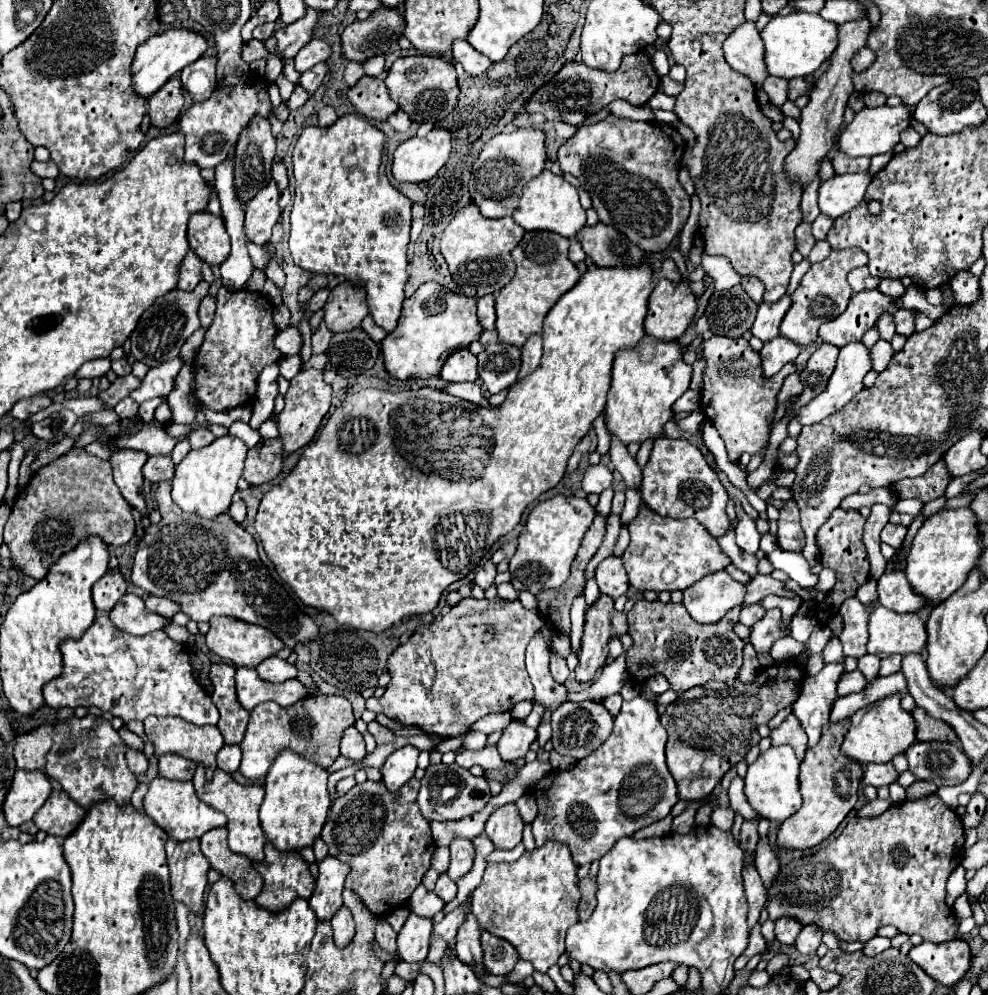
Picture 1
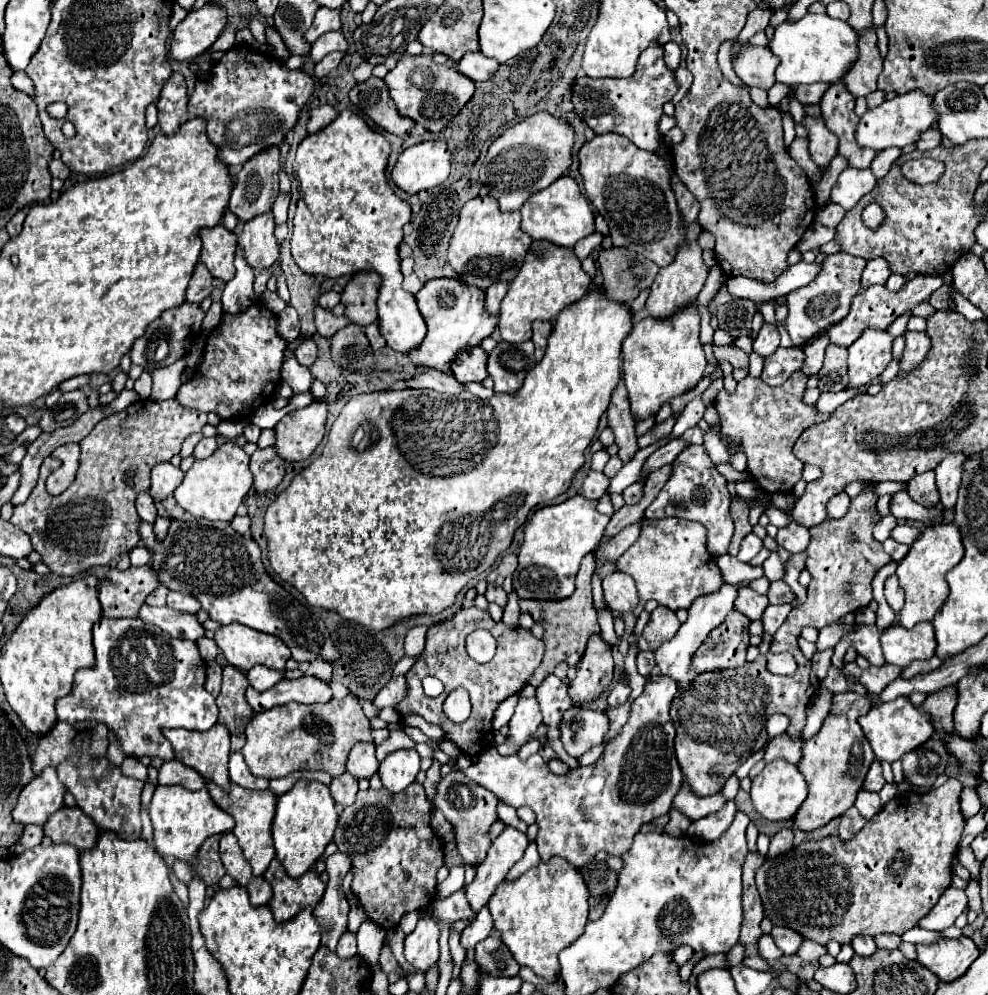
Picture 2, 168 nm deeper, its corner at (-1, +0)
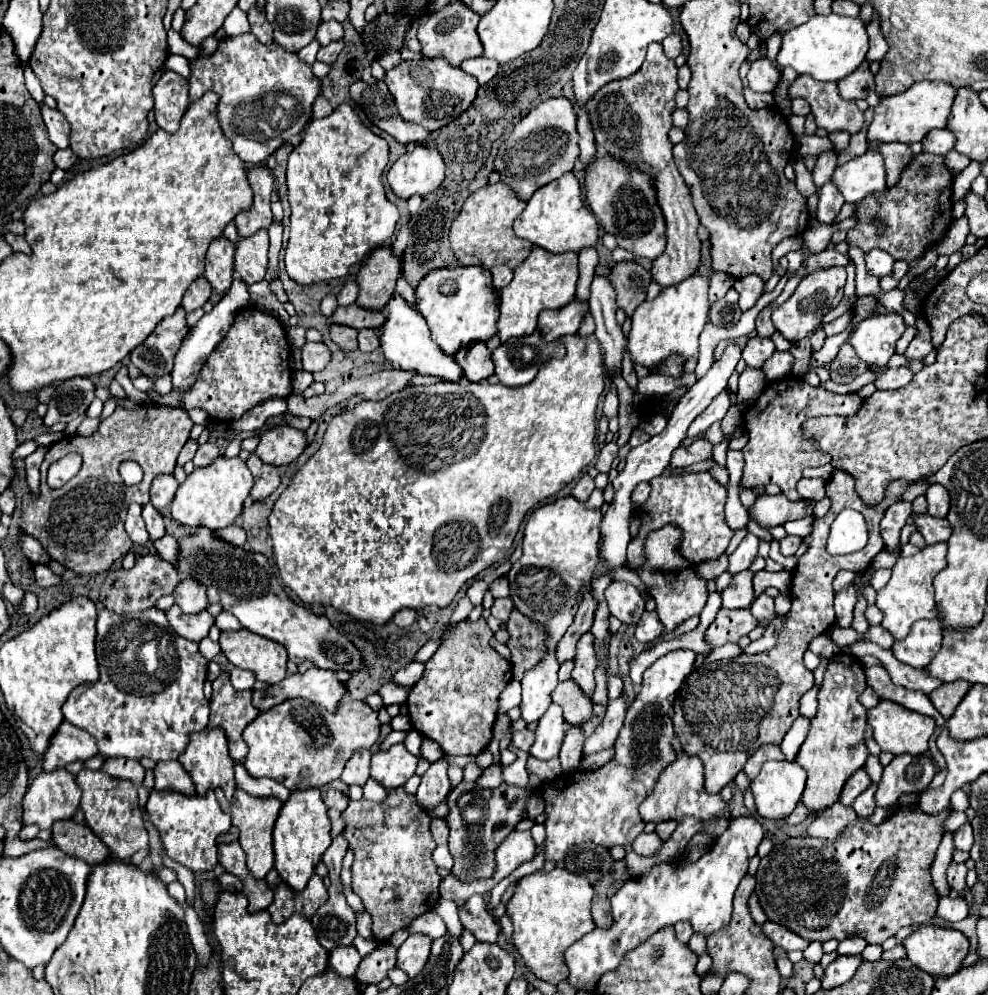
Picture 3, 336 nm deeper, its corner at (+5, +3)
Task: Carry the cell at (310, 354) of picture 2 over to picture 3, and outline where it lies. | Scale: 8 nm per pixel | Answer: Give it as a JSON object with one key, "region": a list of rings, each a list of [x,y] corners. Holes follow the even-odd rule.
{"region":[[[307,342],[301,348],[301,360],[303,360],[303,370],[319,372],[329,362],[329,348],[321,342]]]}

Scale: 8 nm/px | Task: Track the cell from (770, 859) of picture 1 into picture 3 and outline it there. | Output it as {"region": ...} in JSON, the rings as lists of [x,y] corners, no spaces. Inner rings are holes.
{"region":[[[799,802],[799,804],[797,804],[797,808],[795,808],[795,812],[791,812],[791,816],[787,816],[787,818],[785,818],[785,822],[787,822],[789,826],[795,826],[795,824],[803,822],[803,820],[807,818],[807,814],[809,814],[809,810]]]}

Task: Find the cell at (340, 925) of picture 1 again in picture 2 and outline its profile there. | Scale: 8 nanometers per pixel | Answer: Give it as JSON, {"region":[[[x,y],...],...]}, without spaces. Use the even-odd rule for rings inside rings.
{"region":[[[347,931],[341,937],[341,943],[337,945],[337,957],[339,959],[351,959],[355,955],[357,955],[357,941],[355,941],[355,935],[351,931]]]}

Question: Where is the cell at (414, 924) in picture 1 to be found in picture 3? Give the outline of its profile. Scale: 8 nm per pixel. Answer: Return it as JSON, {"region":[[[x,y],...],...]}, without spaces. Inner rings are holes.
{"region":[[[411,934],[397,950],[397,968],[415,978],[427,964],[431,950],[431,938],[427,934]]]}

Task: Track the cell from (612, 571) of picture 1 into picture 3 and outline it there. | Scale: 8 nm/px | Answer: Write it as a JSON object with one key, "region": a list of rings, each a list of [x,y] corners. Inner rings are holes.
{"region":[[[613,580],[607,586],[605,600],[607,600],[609,612],[625,624],[639,622],[639,618],[645,610],[645,602],[643,602],[641,592],[633,584],[623,582],[623,580]]]}

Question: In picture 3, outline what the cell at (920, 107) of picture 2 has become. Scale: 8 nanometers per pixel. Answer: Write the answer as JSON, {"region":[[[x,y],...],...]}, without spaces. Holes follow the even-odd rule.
{"region":[[[919,82],[907,88],[905,92],[881,98],[875,106],[875,116],[867,128],[869,142],[919,142],[929,130],[945,128],[951,114],[955,88],[945,82]]]}

